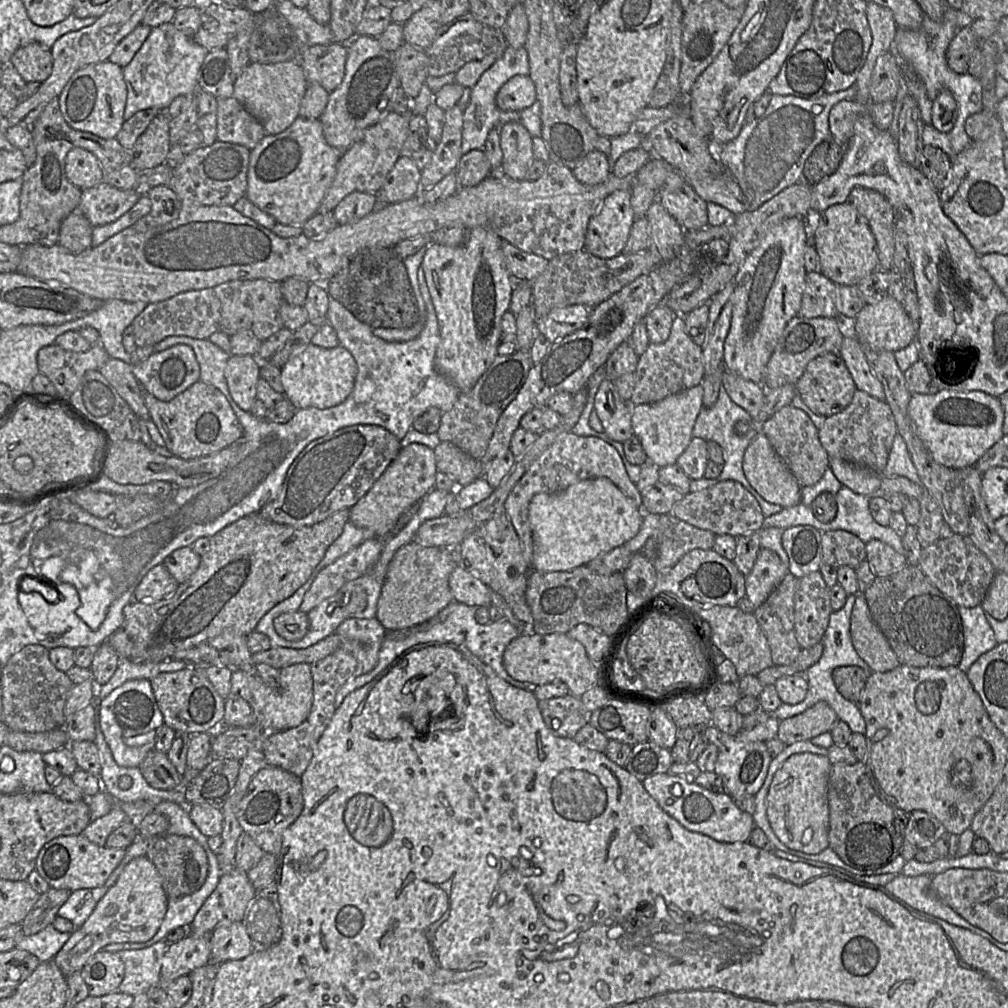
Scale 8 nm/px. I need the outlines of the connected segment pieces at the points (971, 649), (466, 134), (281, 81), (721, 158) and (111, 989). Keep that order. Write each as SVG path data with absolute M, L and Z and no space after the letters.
M981 605L974 608L959 608L959 616L964 627L964 654L958 668L967 672L971 665L984 653L998 644Z
M508 46L502 57L486 70L476 85L471 89L469 104L463 112L463 129L461 151L466 154L472 150L479 150L484 147L489 132L496 127L503 126L509 122L521 121L518 111L502 111L495 102L499 89L512 77L529 74L528 54L524 48L515 49Z
M298 60L275 64L250 63L235 78L233 97L262 124L265 135L272 136L286 130L299 116L300 104L308 84Z
M855 85L847 90L823 95L816 99L772 95L765 113L752 122L746 122L740 134L732 141L711 147L710 154L740 186L749 210L757 210L785 188L804 179L805 161L823 141L832 137L829 113L840 101L854 101Z
M101 950L81 970L89 995L101 997L118 991L125 975L125 965L116 954Z

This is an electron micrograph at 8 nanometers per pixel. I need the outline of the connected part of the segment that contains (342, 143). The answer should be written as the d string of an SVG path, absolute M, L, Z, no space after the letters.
M356 35L347 44L344 78L340 86L329 94L326 108L319 118L326 142L341 152L359 141L365 129L391 112L391 98L399 87L393 52L382 48L377 38Z

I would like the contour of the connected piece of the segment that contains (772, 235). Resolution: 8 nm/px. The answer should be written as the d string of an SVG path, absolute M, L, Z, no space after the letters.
M799 217L772 228L746 256L733 279L731 326L724 342L723 365L734 374L762 384L767 363L787 324L798 316L805 289L805 251L810 229Z

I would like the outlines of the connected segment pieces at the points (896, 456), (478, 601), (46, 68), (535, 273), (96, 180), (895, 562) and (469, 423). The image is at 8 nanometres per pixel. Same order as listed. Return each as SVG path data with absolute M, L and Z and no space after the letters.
M898 432L893 440L887 464L880 475L883 478L903 476L916 484L922 485L917 470L910 458L906 443Z
M456 566L452 571L449 588L455 602L475 607L492 605L489 587L460 566Z
M38 42L20 47L11 57L10 65L28 82L44 82L53 70L51 49Z
M502 240L501 247L508 271L515 280L532 283L548 266L545 258L524 252L507 241Z
M77 147L66 155L65 174L73 185L84 190L103 182L106 172L93 153Z
M876 539L866 543L866 561L870 564L876 576L889 575L907 565L904 555Z
M530 350L516 351L512 355L498 355L473 388L461 392L454 406L442 414L436 432L440 441L451 442L471 457L481 459L487 450L500 415L522 388L533 365Z

